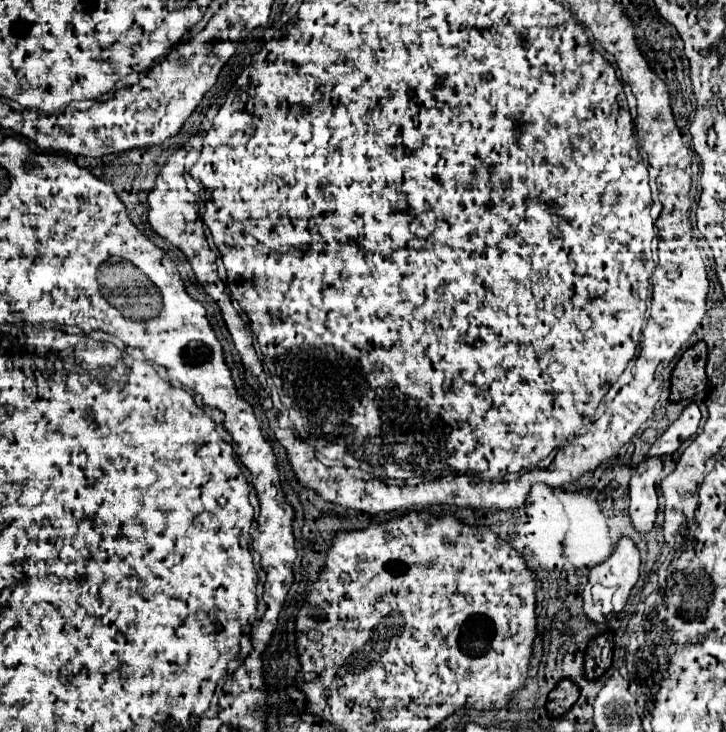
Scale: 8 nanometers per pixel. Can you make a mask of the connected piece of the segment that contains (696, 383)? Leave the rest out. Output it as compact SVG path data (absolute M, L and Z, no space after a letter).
M696 342L682 354L680 362L676 364L676 368L672 372L672 392L670 392L672 402L690 400L698 392L704 390L704 386L706 386L706 372L704 372L706 356L708 356L708 352L706 352L704 342Z

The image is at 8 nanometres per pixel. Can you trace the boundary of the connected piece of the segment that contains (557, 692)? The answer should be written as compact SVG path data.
M564 678L556 684L556 688L550 692L548 696L548 702L546 702L546 708L550 712L550 716L562 716L566 714L574 702L578 700L580 696L580 688L570 680L570 678Z

